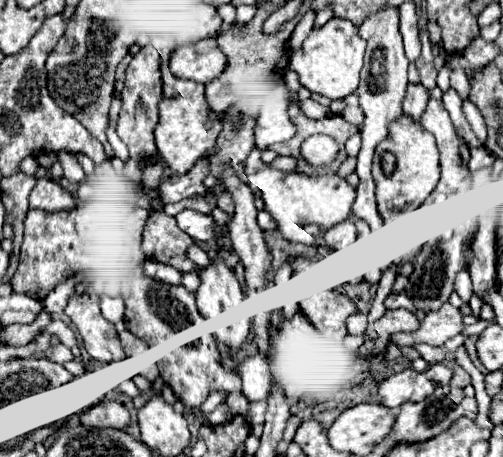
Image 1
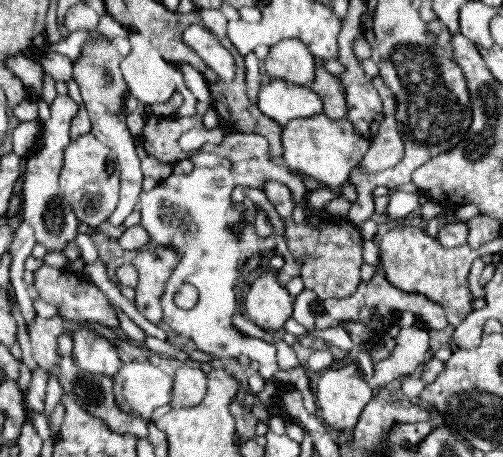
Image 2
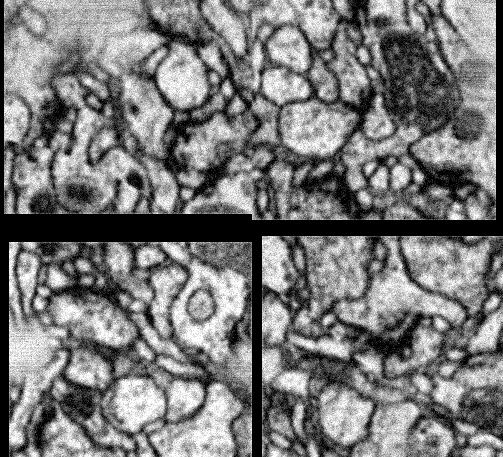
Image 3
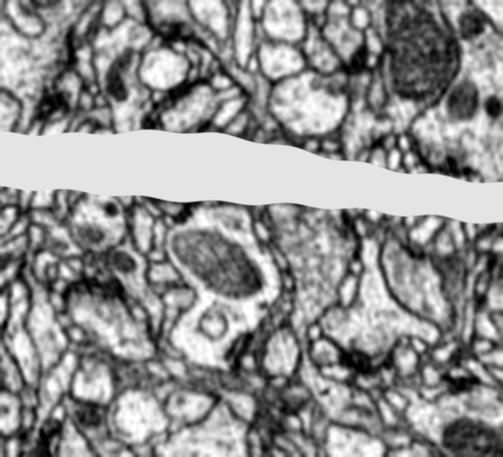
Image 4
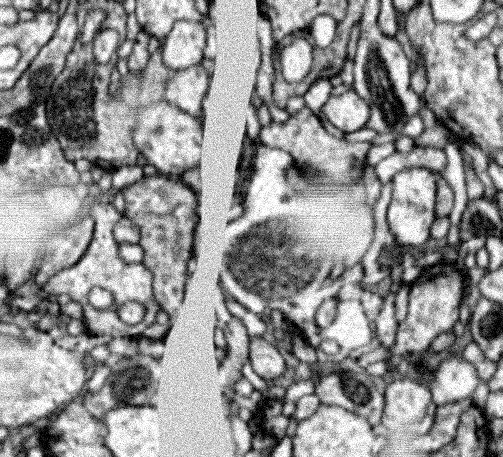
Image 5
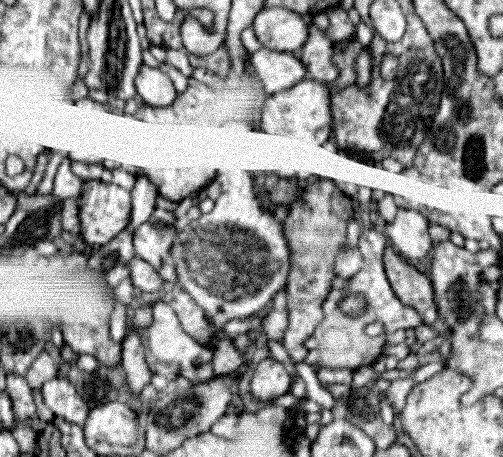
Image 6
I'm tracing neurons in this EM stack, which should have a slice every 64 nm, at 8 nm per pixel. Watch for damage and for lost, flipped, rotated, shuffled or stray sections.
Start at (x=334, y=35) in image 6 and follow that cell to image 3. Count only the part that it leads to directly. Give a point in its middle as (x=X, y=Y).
(x=354, y=87)

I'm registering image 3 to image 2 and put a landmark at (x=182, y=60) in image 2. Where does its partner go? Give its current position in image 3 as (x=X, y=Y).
(x=201, y=27)

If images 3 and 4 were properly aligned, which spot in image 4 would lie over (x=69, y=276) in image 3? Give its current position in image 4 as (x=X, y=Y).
(x=81, y=276)

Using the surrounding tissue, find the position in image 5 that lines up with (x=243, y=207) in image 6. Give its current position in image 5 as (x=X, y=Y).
(x=261, y=202)

